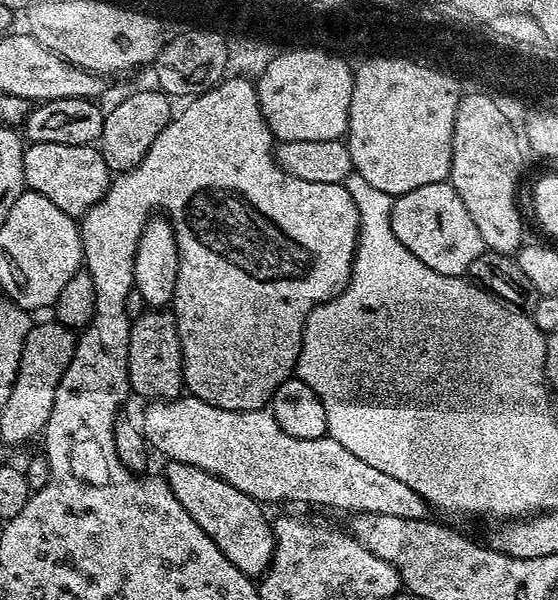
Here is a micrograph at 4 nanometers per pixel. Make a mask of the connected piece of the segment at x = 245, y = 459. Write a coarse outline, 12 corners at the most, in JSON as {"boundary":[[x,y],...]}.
{"boundary":[[190,394],[141,431],[264,506],[428,519],[417,490],[332,436]]}

